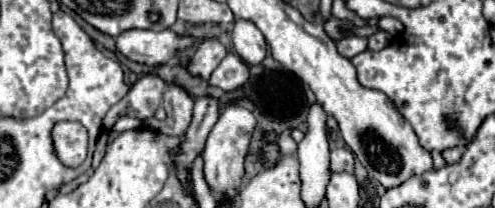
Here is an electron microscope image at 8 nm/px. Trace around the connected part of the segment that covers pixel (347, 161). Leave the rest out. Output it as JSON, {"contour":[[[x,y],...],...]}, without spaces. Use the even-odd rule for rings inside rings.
{"contour":[[[349,148],[331,150],[333,172],[349,172],[349,174],[353,174],[353,162],[355,162],[355,156],[353,156],[353,152],[349,152]]]}

